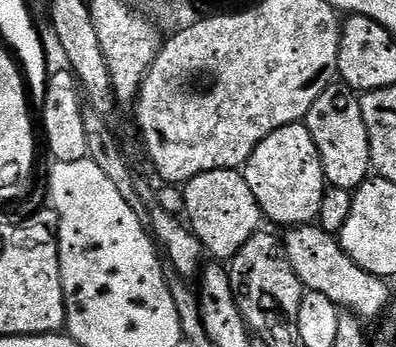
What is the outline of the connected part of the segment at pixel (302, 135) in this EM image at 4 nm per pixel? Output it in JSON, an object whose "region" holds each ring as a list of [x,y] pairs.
{"region":[[[305,123],[289,124],[268,134],[247,158],[244,175],[248,190],[252,190],[267,221],[285,226],[310,226],[317,221],[328,183],[321,156]]]}

